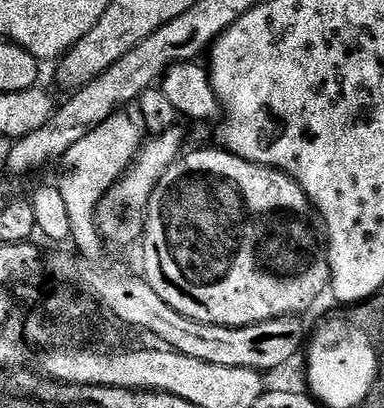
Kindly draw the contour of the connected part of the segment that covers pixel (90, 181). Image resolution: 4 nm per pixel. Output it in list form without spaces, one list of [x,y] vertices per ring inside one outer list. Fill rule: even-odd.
[[[125,112],[112,114],[107,120],[103,120],[103,124],[89,130],[87,136],[83,136],[83,140],[79,140],[74,146],[67,148],[67,152],[59,160],[61,179],[56,179],[55,185],[57,191],[63,196],[64,203],[67,204],[67,217],[71,220],[71,228],[73,229],[72,245],[75,244],[81,249],[80,257],[85,260],[97,260],[101,250],[103,251],[101,234],[98,232],[96,224],[97,205],[101,203],[103,196],[109,189],[125,175],[126,170],[129,169],[143,145],[142,127],[132,117],[129,119],[127,115],[128,113]]]

